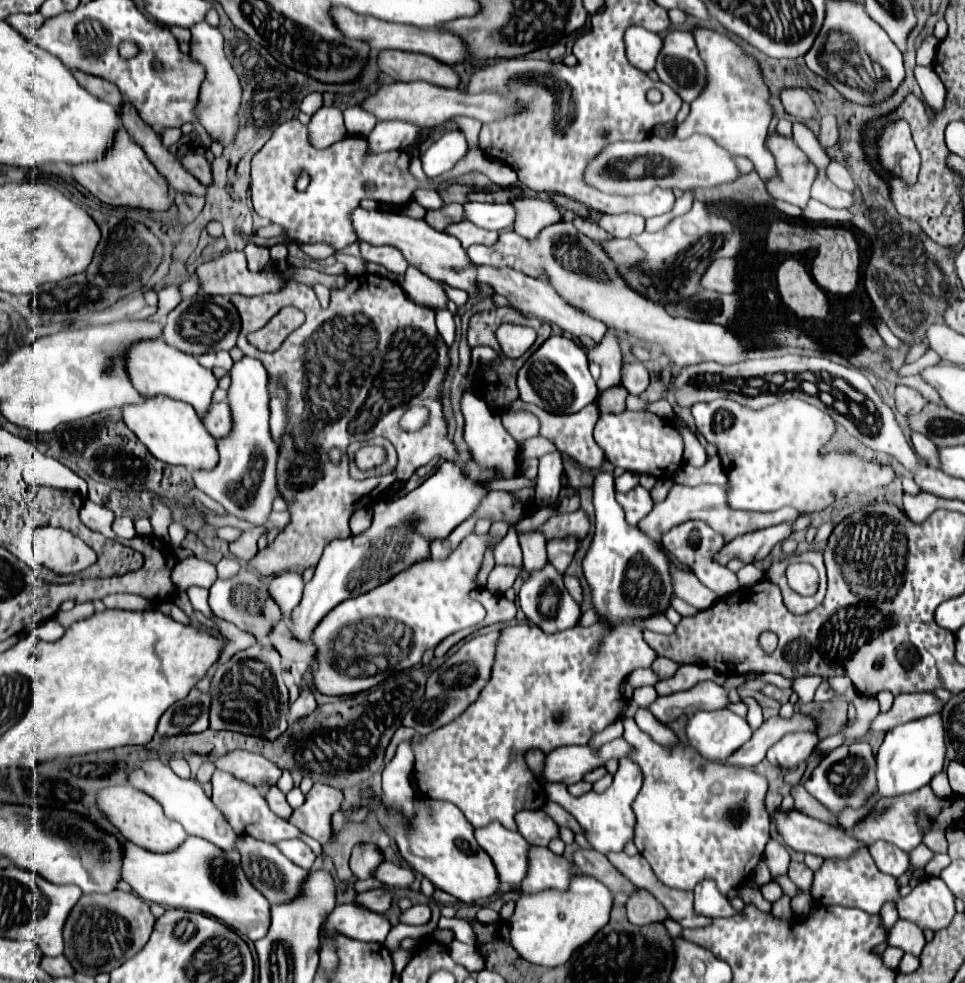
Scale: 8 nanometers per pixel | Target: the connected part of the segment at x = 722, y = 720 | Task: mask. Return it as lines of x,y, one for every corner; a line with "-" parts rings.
699,710
687,720
685,732
689,744
707,760
729,758
753,736
747,720
731,710

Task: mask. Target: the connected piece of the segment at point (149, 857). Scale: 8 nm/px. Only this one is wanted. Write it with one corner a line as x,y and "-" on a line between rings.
189,836
183,846
169,854
153,854
141,850
133,842
125,842
123,880
145,902
161,904
163,908
181,908
187,912
203,912
221,920
227,928
249,940
259,940
269,930
269,902
247,880
241,868
239,852
225,852
215,844

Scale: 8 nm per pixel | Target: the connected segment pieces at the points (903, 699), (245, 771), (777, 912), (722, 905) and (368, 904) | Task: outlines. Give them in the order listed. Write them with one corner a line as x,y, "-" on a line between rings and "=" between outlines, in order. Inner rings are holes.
901,694
895,698
893,708
885,714
879,714
871,722
873,732
887,732
891,726
905,724
911,720
919,720
939,712
943,704
935,698
935,694
=
235,750
215,762
219,770
231,772
235,778
245,780
255,786
275,786
281,778
281,768
277,768
273,762
263,758
261,754
247,752
247,750
=
783,896
781,900
777,900
775,904
773,904
773,910
771,910
771,914
777,918
777,920
783,920
783,922
793,922
793,910
791,910
791,904
789,904
791,900
789,900
789,896
=
703,880
695,886
695,912
707,914
707,918
731,918
740,913
711,880
=
375,888
375,890
369,890
369,892
363,892
359,894
353,904
361,906
361,908
367,908
371,912
377,912
377,914
383,914
389,906
391,906
391,892
387,890
381,890
381,888

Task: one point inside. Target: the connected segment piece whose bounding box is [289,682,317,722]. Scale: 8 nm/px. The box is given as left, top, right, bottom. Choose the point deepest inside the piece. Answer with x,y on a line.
305,704

